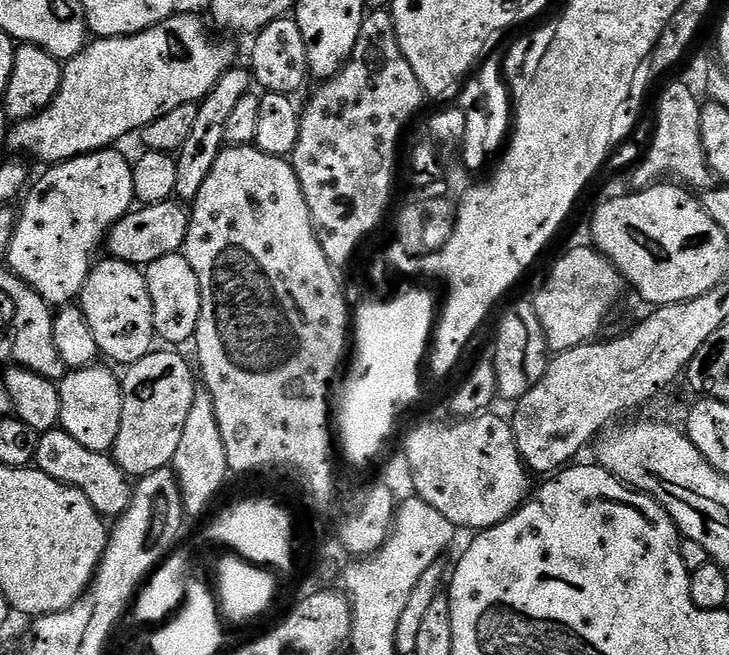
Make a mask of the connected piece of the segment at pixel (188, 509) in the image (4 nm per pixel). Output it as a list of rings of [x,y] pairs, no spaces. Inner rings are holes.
[[[206,390],[197,391],[194,406],[186,418],[178,450],[170,465],[180,486],[182,507],[189,517],[200,516],[208,508],[208,503],[220,492],[220,487],[230,477],[226,446],[222,442],[222,430],[218,430],[218,418],[214,414],[214,402]]]

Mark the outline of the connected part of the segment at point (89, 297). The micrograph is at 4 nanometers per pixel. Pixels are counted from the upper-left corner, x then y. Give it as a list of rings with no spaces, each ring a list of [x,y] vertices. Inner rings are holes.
[[[104,258],[89,272],[78,297],[78,306],[90,322],[94,342],[98,342],[100,356],[109,356],[113,365],[137,364],[146,358],[157,343],[154,326],[154,306],[150,302],[150,290],[144,272],[135,264]]]

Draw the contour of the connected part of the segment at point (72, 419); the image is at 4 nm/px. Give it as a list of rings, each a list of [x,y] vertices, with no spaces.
[[[97,362],[87,368],[65,371],[60,389],[59,427],[69,432],[86,450],[111,453],[118,438],[118,426],[122,426],[122,380],[111,372],[111,367],[103,368]]]

